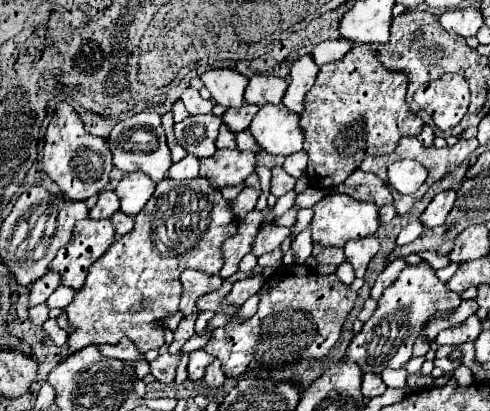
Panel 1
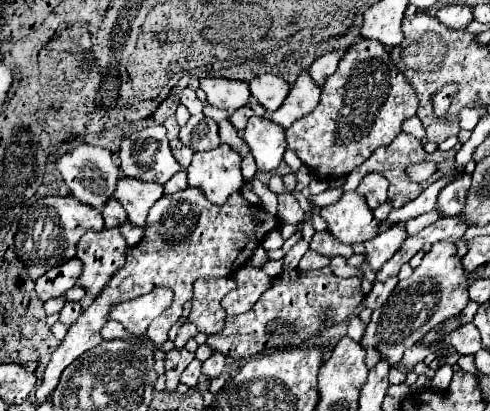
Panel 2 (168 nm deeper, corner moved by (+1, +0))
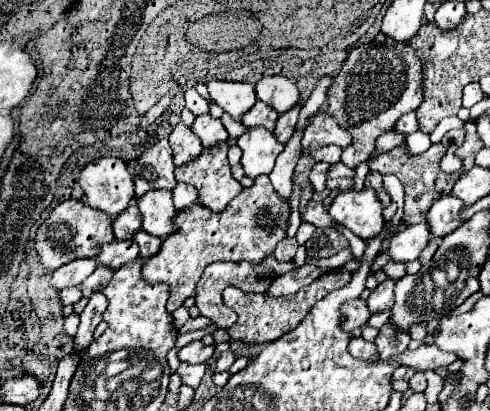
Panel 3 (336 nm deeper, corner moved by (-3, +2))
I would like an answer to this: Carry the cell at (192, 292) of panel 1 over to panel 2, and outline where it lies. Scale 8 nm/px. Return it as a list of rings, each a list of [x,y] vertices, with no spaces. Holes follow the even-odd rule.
[[[199,278],[195,282],[193,306],[187,322],[193,322],[199,332],[215,334],[223,328],[225,310],[221,308],[221,298],[235,288],[233,278]]]

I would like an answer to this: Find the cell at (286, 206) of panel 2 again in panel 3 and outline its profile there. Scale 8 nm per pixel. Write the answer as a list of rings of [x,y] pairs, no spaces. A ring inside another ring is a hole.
[[[309,202],[307,210],[303,212],[303,222],[311,222],[317,228],[335,228],[337,222],[331,220],[329,212],[325,210],[323,202]]]

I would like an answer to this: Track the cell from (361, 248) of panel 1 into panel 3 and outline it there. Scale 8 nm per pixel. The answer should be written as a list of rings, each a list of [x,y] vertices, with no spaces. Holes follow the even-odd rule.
[[[411,224],[403,228],[389,246],[389,256],[397,262],[417,260],[427,242],[431,240],[431,232],[427,224]]]

